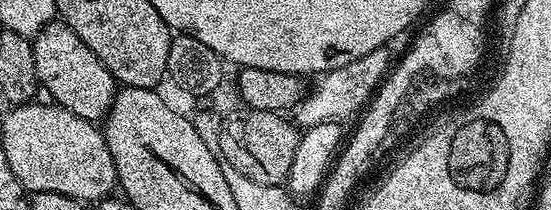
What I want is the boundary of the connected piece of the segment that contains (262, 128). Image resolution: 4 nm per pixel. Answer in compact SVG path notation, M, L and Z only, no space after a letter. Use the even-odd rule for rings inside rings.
M246 107L240 110L240 113L227 113L223 117L220 147L225 159L255 183L282 186L289 175L289 167L293 167L293 155L297 155L300 130L282 112Z

